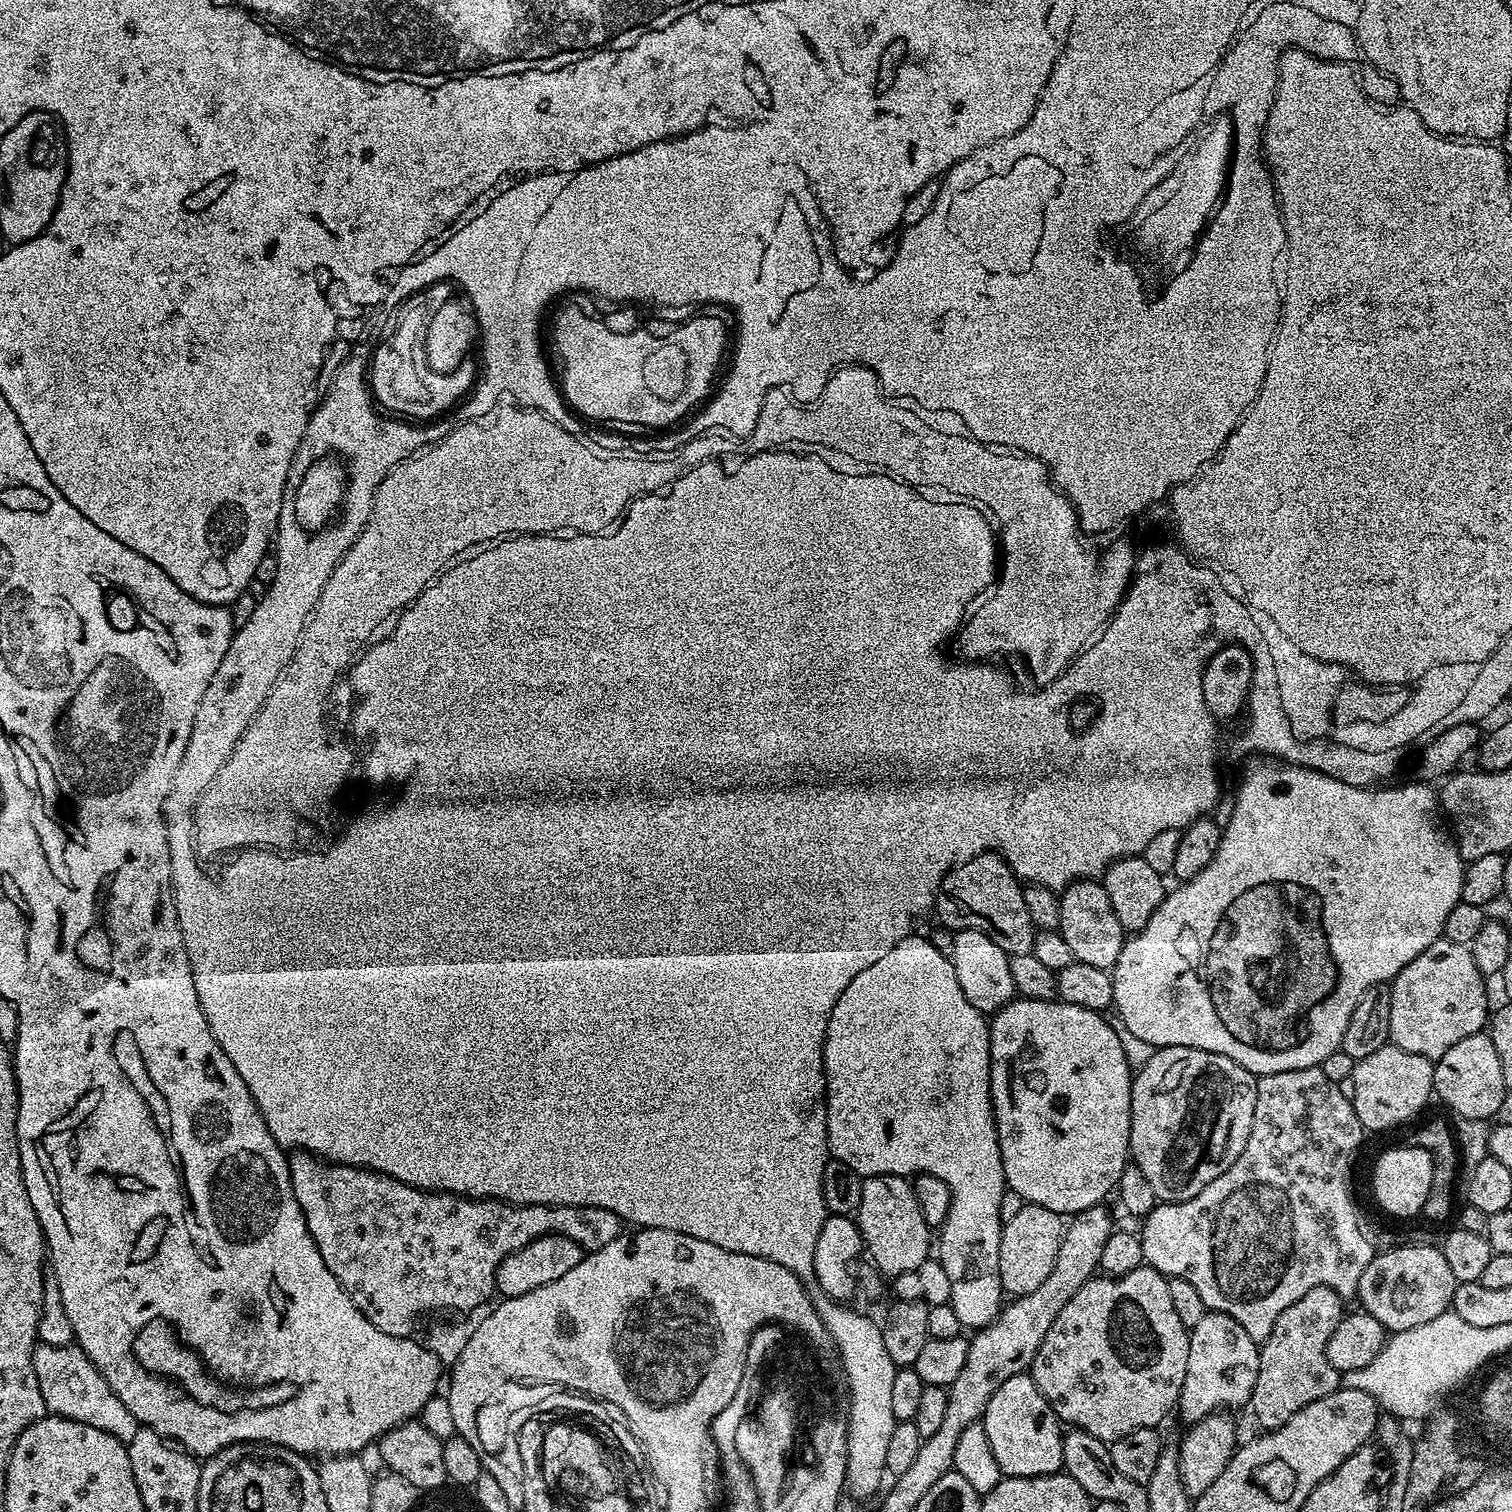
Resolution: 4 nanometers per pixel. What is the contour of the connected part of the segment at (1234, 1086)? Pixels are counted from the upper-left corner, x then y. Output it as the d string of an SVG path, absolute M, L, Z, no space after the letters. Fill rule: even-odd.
M1190 1046L1155 1049L1146 1066L1133 1075L1128 1150L1131 1163L1150 1181L1157 1201L1186 1202L1238 1162L1254 1126L1256 1082L1257 1077L1238 1062Z

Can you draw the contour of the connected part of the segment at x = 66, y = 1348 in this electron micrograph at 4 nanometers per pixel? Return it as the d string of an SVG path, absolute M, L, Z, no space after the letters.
M37 1343L32 1350L32 1365L34 1374L38 1378L38 1390L42 1390L45 1409L51 1415L70 1418L74 1422L86 1422L86 1426L106 1430L106 1434L114 1434L114 1438L125 1442L134 1438L138 1427L134 1414L130 1414L130 1410L126 1410L126 1406L122 1406L122 1398L118 1398L118 1394L114 1394L114 1390L110 1390L106 1378L102 1378L102 1374L94 1366L94 1362L90 1362L88 1355L75 1343L67 1345Z

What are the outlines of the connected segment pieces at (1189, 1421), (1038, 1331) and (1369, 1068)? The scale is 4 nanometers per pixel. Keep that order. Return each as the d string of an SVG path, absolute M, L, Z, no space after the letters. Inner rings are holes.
M1210 1310L1204 1315L1202 1322L1198 1322L1198 1326L1190 1329L1188 1345L1190 1354L1186 1354L1186 1382L1182 1382L1182 1394L1178 1405L1178 1416L1180 1412L1181 1418L1186 1422L1185 1425L1194 1425L1211 1412L1232 1410L1228 1408L1240 1408L1243 1404L1245 1407L1251 1401L1254 1382L1258 1382L1260 1349L1257 1341L1252 1340L1250 1334L1246 1334L1246 1330L1242 1330L1238 1322L1234 1322L1234 1318Z
M1095 1204L1085 1212L1077 1212L1071 1217L1070 1223L1065 1227L1064 1235L1060 1238L1058 1262L1050 1272L1050 1278L1025 1296L1009 1299L1001 1307L991 1324L979 1329L969 1339L966 1362L963 1366L968 1368L1008 1368L1015 1376L1025 1375L1034 1362L1034 1354L1038 1354L1038 1346L1042 1346L1042 1338L1046 1338L1046 1330L1054 1326L1054 1318L1087 1280L1097 1275L1102 1246L1106 1246L1106 1238L1114 1231L1112 1216L1107 1212L1104 1204Z
M1391 1042L1382 1050L1374 1050L1374 1054L1356 1061L1350 1081L1350 1099L1365 1130L1380 1132L1414 1119L1427 1106L1428 1099L1433 1099L1433 1067L1433 1061L1410 1054L1410 1050L1397 1048Z

